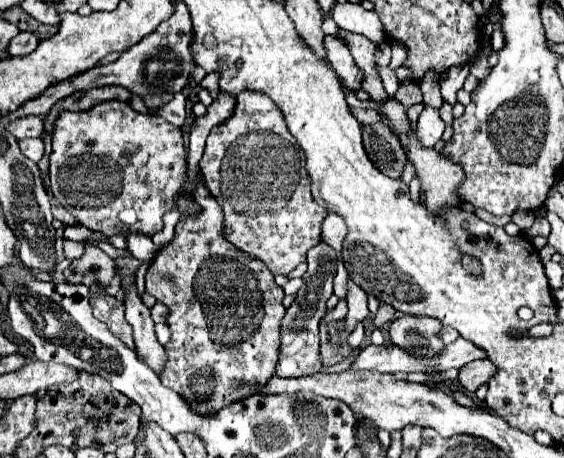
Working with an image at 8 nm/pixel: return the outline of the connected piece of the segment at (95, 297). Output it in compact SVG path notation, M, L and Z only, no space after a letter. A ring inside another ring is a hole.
M96 292L96 294L90 294L90 304L94 308L94 316L104 324L108 324L110 332L134 350L132 326L128 326L124 318L124 302L118 302L114 296L108 296L104 292Z

